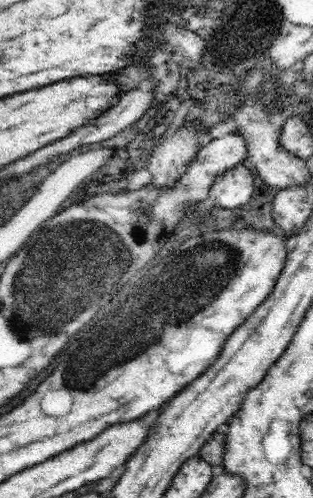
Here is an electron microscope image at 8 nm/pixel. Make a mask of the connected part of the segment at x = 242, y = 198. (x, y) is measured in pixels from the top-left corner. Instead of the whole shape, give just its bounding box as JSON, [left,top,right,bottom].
[206,163,254,209]

